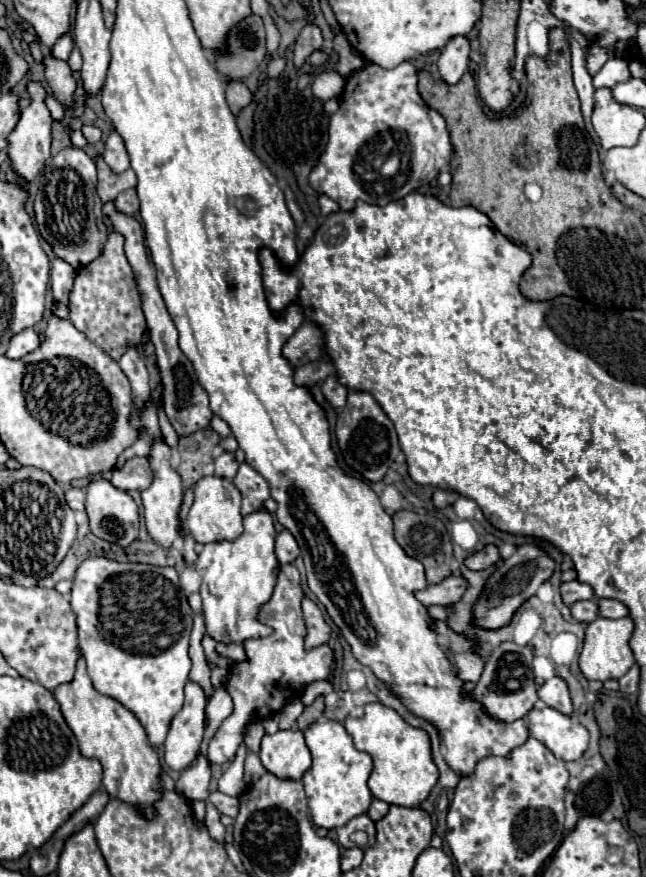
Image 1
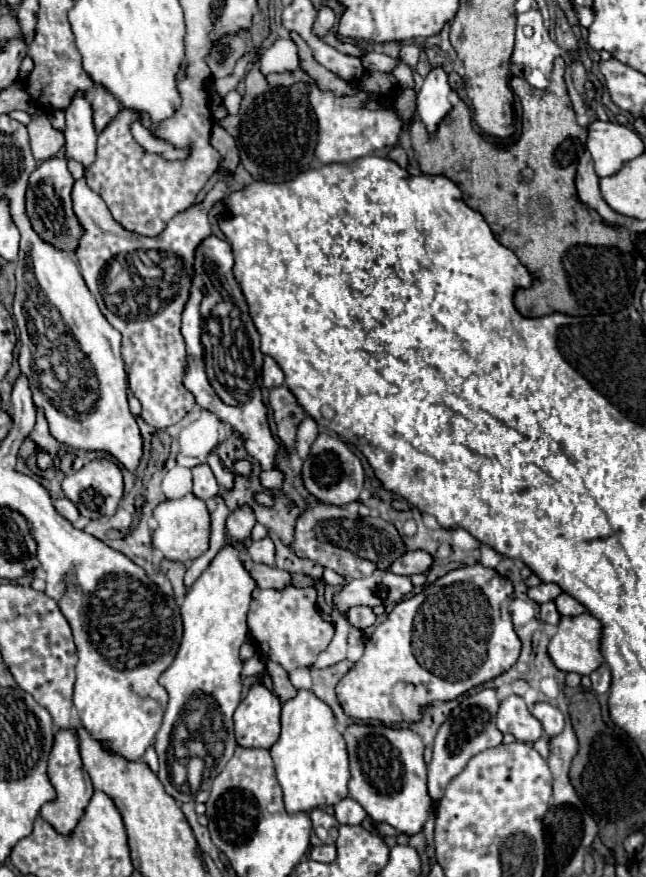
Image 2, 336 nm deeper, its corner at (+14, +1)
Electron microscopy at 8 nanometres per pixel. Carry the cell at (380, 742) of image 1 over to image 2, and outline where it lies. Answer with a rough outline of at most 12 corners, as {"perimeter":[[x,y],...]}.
{"perimeter":[[352,723],[350,797],[376,823],[418,833],[428,815],[424,743]]}

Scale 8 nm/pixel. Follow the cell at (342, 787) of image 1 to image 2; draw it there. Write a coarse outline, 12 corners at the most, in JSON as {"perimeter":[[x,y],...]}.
{"perimeter":[[312,691],[270,753],[290,815],[348,797],[344,737]]}

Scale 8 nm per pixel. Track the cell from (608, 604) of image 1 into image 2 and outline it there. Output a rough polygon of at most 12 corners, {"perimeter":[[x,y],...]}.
{"perimeter":[[568,593],[556,603],[560,615],[582,615],[586,607]]}

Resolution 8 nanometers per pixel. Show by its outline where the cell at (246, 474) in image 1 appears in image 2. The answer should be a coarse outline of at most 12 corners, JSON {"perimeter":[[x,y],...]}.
{"perimeter":[[240,505],[226,519],[230,539],[250,535],[256,517],[250,505]]}

